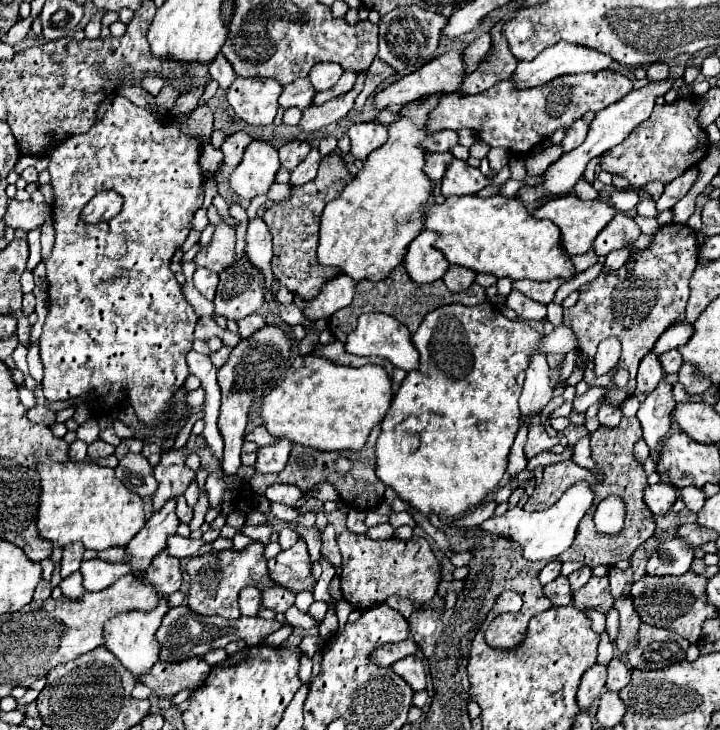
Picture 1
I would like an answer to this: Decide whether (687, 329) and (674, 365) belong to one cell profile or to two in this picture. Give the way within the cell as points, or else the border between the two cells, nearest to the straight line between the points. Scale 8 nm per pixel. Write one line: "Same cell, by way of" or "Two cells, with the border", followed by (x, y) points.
Two cells, with the border (659, 357), (661, 354), (664, 354), (665, 352), (670, 352), (671, 350), (678, 349)

